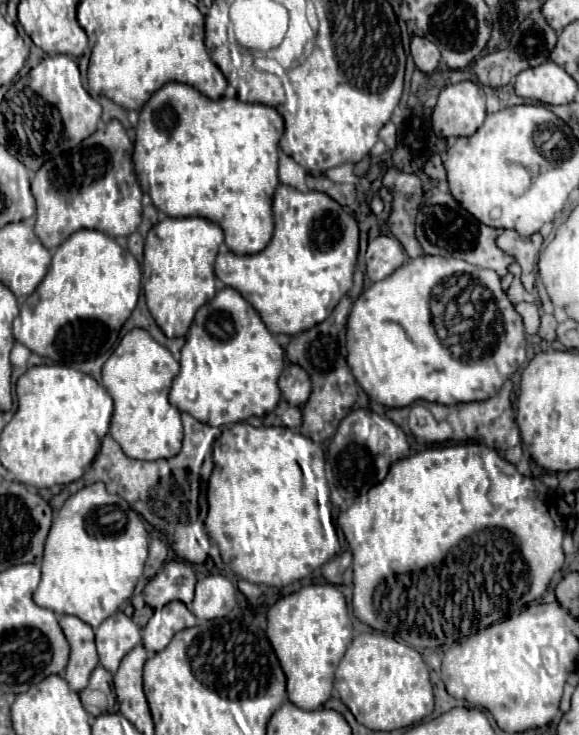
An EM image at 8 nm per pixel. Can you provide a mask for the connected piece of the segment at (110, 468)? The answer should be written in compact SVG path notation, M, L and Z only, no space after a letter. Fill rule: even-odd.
M107 434L107 436L103 438L103 442L101 442L101 450L99 450L97 458L93 460L89 472L87 472L83 478L79 478L77 482L73 482L71 486L65 486L65 490L63 490L61 494L53 496L53 498L49 500L49 506L51 506L53 510L59 510L59 508L63 506L63 502L65 502L71 494L75 494L77 490L81 490L85 484L89 486L89 484L93 484L93 482L103 482L111 494L117 494L117 496L125 498L125 500L129 502L129 506L131 506L137 514L141 514L149 524L157 526L157 516L155 516L155 512L153 512L151 506L149 506L149 498L151 498L149 494L151 494L151 490L157 486L157 480L159 480L159 478L157 478L157 462L131 460L129 456L125 456L125 452L121 450L121 446Z

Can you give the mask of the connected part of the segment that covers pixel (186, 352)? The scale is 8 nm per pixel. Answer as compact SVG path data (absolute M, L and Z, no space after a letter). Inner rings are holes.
M223 288L195 314L187 342L181 348L181 370L173 380L169 402L179 412L187 412L209 426L223 426L243 422L251 416L265 416L275 410L281 398L277 380L283 372L283 364L283 350L273 334L263 326L255 308L235 288Z

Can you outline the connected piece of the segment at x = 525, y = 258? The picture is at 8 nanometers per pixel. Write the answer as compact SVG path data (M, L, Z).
M501 230L497 236L497 246L515 258L515 262L521 266L521 282L527 292L533 290L535 284L535 270L537 270L537 256L539 248L533 244L531 236L521 236L515 230Z

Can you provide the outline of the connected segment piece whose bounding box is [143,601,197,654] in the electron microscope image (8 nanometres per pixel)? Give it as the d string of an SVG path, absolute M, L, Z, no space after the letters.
M169 602L161 610L155 610L147 626L143 628L143 646L151 654L161 652L169 644L173 634L195 624L197 624L197 618L189 612L189 608L183 602Z

